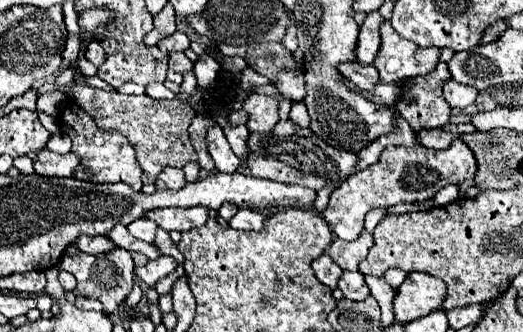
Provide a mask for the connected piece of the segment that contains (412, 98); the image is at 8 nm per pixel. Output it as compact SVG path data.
M437 63L437 67L423 77L411 77L411 79L403 79L403 93L395 103L395 109L401 113L403 119L407 119L407 123L411 125L413 131L421 131L421 129L431 129L431 127L441 127L445 123L449 123L451 117L451 107L447 105L447 101L443 99L443 85L445 81L451 79L451 73L447 69L447 63Z

